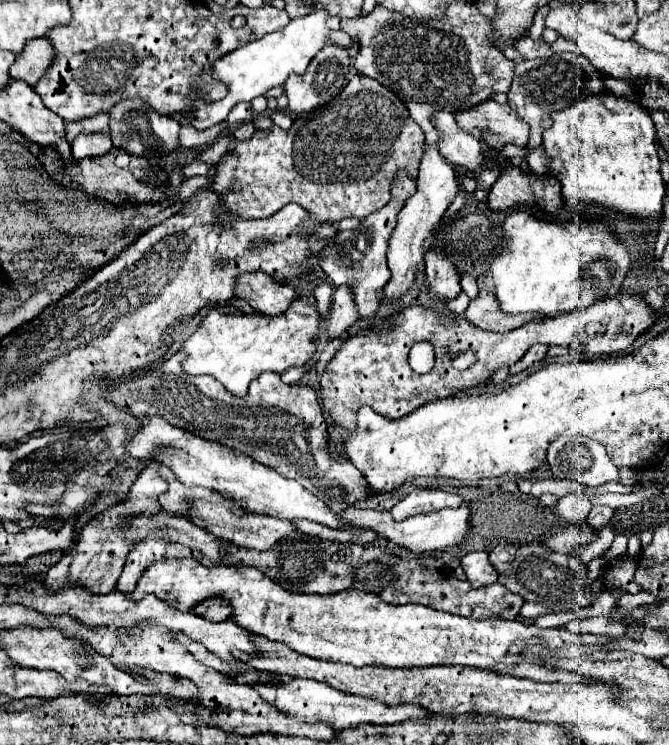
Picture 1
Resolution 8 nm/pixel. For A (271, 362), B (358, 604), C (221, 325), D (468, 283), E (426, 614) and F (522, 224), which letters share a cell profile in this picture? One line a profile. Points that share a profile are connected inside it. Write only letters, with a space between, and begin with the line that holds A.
A C
B E
D
F

